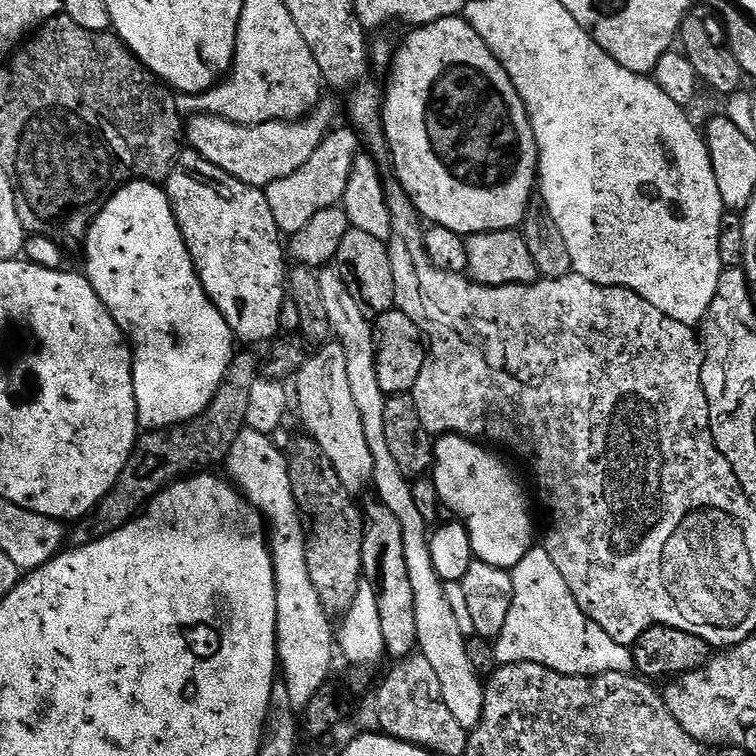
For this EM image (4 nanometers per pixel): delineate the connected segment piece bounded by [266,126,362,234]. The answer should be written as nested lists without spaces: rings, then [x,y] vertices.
[[[351,127],[338,128],[324,137],[314,158],[310,158],[302,170],[296,170],[290,174],[290,178],[282,178],[268,185],[266,195],[270,210],[274,210],[274,222],[278,222],[281,233],[291,234],[302,230],[302,226],[306,226],[306,222],[310,222],[318,210],[337,207],[343,201],[352,167],[362,152],[362,140]]]

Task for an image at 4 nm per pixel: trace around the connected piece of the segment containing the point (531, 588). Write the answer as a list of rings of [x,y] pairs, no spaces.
[[[534,546],[527,554],[526,558],[522,558],[522,562],[518,562],[518,566],[511,569],[513,578],[513,606],[510,610],[506,624],[502,627],[501,634],[494,640],[496,650],[496,663],[517,664],[518,662],[534,662],[538,666],[546,666],[550,670],[558,670],[558,674],[566,674],[567,676],[601,676],[607,672],[627,672],[631,673],[636,666],[636,658],[633,649],[626,644],[614,642],[614,638],[610,638],[610,634],[606,634],[606,630],[602,630],[602,626],[598,626],[598,622],[594,622],[589,616],[580,609],[580,603],[574,598],[574,594],[570,590],[570,586],[566,586],[566,578],[562,578],[562,570],[558,570],[558,566],[554,566],[554,558],[550,558],[550,554],[542,546]]]

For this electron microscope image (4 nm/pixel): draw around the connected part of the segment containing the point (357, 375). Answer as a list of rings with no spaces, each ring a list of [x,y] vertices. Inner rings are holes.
[[[333,269],[334,272],[325,271],[320,277],[321,288],[323,290],[323,299],[329,313],[330,325],[337,341],[343,346],[343,352],[347,358],[347,374],[350,377],[350,388],[354,393],[354,400],[358,403],[359,413],[362,414],[363,430],[366,434],[367,446],[371,450],[372,456],[372,479],[378,490],[379,501],[393,510],[394,516],[402,525],[403,546],[405,547],[406,568],[410,570],[410,586],[414,586],[414,608],[418,618],[418,648],[419,651],[438,670],[438,680],[442,682],[442,690],[446,698],[446,704],[450,706],[450,712],[462,726],[469,730],[480,725],[480,719],[484,713],[484,689],[485,681],[474,670],[470,662],[468,653],[468,640],[464,636],[462,620],[456,616],[454,607],[447,600],[445,590],[445,581],[440,579],[438,570],[434,568],[434,558],[431,557],[429,550],[430,524],[425,520],[419,511],[418,505],[414,501],[414,492],[409,475],[402,469],[398,460],[392,453],[389,444],[388,432],[385,428],[385,406],[387,404],[387,395],[378,383],[377,364],[376,364],[376,346],[378,343],[375,327],[368,319],[369,315],[365,312],[363,305],[355,297],[348,282],[344,279],[341,269]]]

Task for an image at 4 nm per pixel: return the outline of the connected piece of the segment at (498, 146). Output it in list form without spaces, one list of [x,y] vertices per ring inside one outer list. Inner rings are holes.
[[[463,15],[451,16],[450,18],[442,18],[438,22],[430,22],[429,24],[422,24],[418,27],[415,27],[412,30],[412,34],[407,38],[406,44],[402,48],[402,52],[398,56],[398,60],[393,61],[392,64],[392,81],[388,84],[388,92],[386,88],[386,95],[382,100],[382,115],[384,118],[384,134],[388,138],[388,146],[392,150],[392,164],[394,165],[394,169],[396,168],[396,172],[398,175],[399,183],[404,185],[405,192],[408,193],[413,204],[416,205],[417,213],[429,225],[435,226],[437,228],[445,228],[446,230],[454,230],[459,236],[469,237],[474,234],[478,234],[479,232],[493,232],[494,230],[506,230],[507,228],[516,230],[521,227],[525,223],[526,217],[529,215],[528,212],[528,203],[532,200],[532,192],[537,191],[538,188],[538,169],[540,167],[540,147],[536,144],[536,134],[532,129],[532,123],[530,122],[530,118],[528,117],[528,111],[526,110],[526,106],[522,102],[522,98],[518,94],[518,90],[514,86],[514,82],[510,78],[510,74],[506,74],[506,70],[502,66],[502,62],[497,56],[490,50],[490,46],[485,40],[480,37],[478,34],[478,30],[474,30],[474,26],[471,22],[464,19]]]

